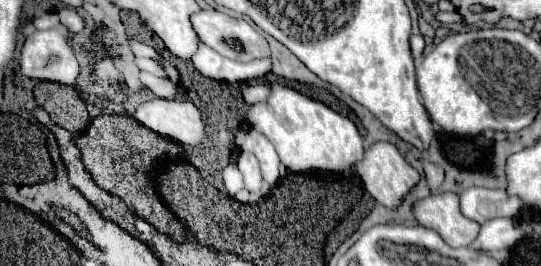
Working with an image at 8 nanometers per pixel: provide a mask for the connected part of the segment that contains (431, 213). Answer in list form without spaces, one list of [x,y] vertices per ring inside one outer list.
[[[442,192],[416,202],[414,214],[422,226],[436,230],[454,248],[470,246],[480,232],[480,222],[462,216],[456,192]]]

